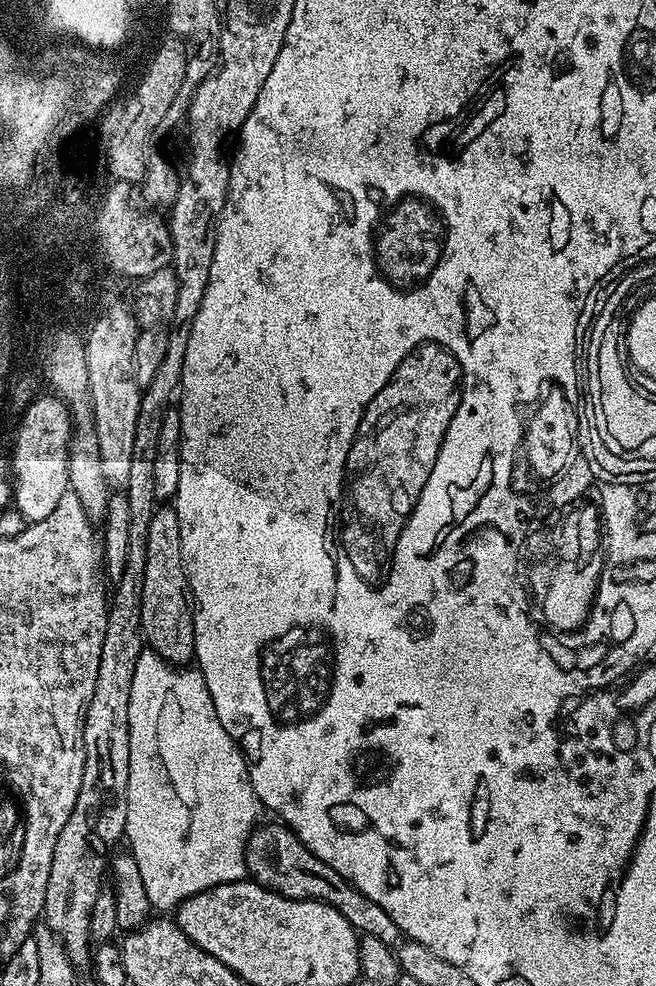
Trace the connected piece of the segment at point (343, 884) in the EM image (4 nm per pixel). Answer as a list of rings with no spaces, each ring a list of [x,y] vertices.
[[[261,823],[252,831],[246,842],[244,861],[248,867],[248,876],[255,883],[291,900],[317,900],[328,904],[334,910],[338,910],[357,933],[373,936],[393,946],[401,943],[400,928],[394,922],[394,918],[390,918],[390,914],[386,914],[386,910],[378,906],[378,902],[370,902],[370,898],[366,898],[362,890],[344,880],[342,874],[326,866],[322,858],[306,850],[304,843],[289,830],[287,824],[272,823],[276,824]]]

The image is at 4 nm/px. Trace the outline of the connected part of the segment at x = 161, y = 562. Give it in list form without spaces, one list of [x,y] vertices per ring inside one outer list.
[[[160,506],[152,513],[150,530],[146,534],[146,570],[142,582],[142,606],[140,607],[140,631],[147,647],[157,652],[167,664],[188,666],[196,655],[194,646],[194,618],[192,591],[182,562],[182,534],[178,530],[178,514],[175,507]]]

